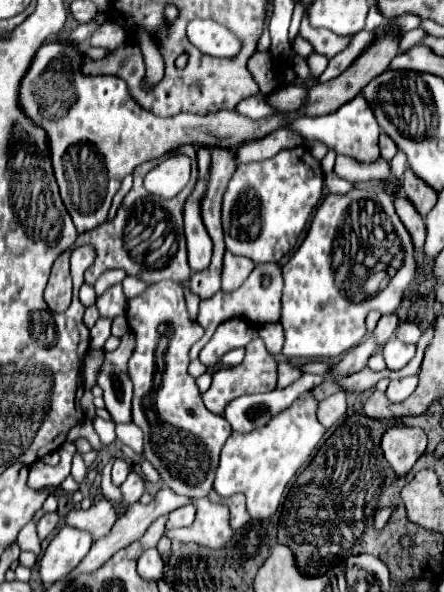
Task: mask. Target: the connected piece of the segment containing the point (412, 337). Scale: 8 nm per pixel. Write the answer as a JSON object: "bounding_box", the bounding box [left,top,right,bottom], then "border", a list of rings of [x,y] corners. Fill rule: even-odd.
{"bounding_box":[397,320,421,344],"border":[[[403,320],[403,322],[399,324],[397,332],[399,332],[399,338],[401,338],[403,342],[411,342],[411,344],[417,344],[417,340],[419,340],[419,336],[421,336],[421,330],[419,330],[419,326],[417,326],[415,320]]]}

